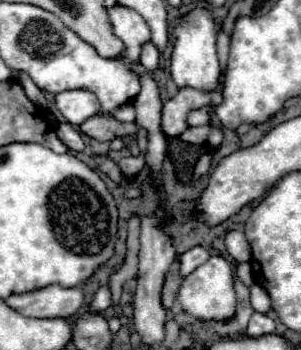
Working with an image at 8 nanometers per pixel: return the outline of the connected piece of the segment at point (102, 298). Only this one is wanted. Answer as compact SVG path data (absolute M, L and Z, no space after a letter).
M101 286L99 292L95 294L93 302L91 302L91 310L89 312L101 312L101 310L107 310L111 306L111 290L109 286Z

